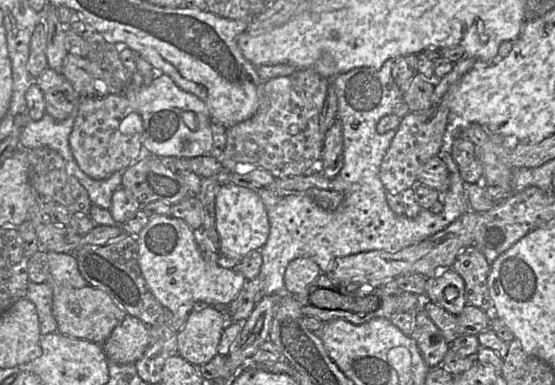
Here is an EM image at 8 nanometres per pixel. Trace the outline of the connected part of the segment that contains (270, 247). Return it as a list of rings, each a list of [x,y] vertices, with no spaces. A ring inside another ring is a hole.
[[[388,59],[379,70],[371,67],[358,67],[335,75],[332,79],[337,99],[337,116],[342,124],[343,166],[333,178],[340,184],[344,200],[334,211],[319,207],[307,196],[284,196],[267,210],[270,231],[266,243],[259,250],[262,265],[258,277],[265,283],[266,294],[282,294],[284,273],[288,264],[296,258],[310,258],[319,266],[321,273],[332,269],[332,262],[361,252],[384,250],[399,251],[418,243],[441,231],[455,221],[468,208],[464,182],[459,167],[451,153],[440,149],[437,156],[446,164],[449,171],[450,186],[445,196],[439,197],[443,209],[434,214],[421,210],[414,218],[397,215],[388,206],[386,190],[380,179],[380,166],[383,157],[394,138],[397,129],[378,133],[376,126],[380,119],[392,113],[392,108],[402,92],[392,77],[394,59]]]

